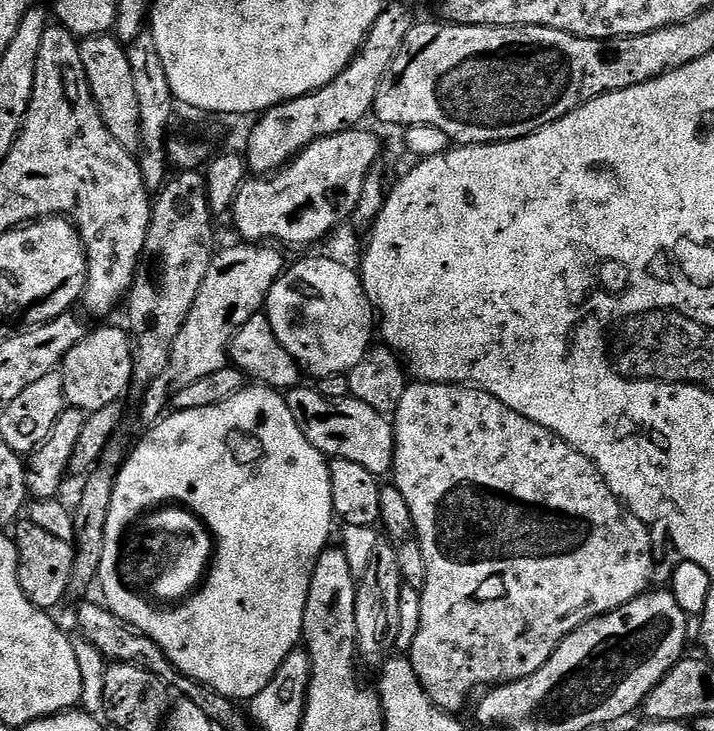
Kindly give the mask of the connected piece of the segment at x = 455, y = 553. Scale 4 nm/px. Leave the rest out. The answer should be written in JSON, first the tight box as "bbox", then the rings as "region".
{"bbox":[391,383,656,714],"region":[[[409,383],[394,417],[396,433],[396,458],[392,463],[391,479],[394,487],[406,498],[410,506],[410,518],[414,518],[416,537],[422,546],[422,558],[426,558],[426,582],[420,593],[422,598],[422,626],[412,639],[410,659],[414,674],[418,674],[422,690],[444,712],[460,714],[472,695],[497,684],[509,684],[522,678],[530,678],[558,650],[560,643],[586,622],[596,620],[608,612],[618,610],[644,595],[653,587],[652,575],[656,572],[656,552],[652,549],[649,525],[643,524],[624,503],[606,486],[602,474],[590,458],[572,448],[558,434],[522,418],[510,406],[498,402],[489,392],[466,384]]]}

